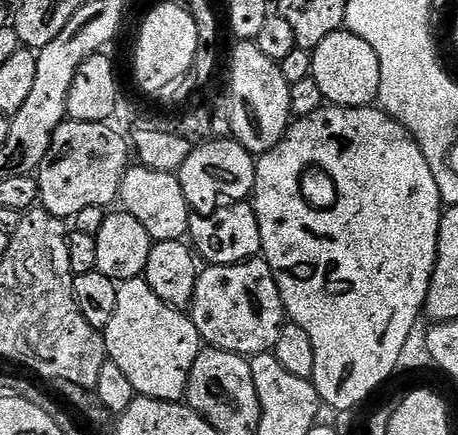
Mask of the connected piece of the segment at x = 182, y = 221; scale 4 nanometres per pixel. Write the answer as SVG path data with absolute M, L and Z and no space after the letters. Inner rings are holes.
M142 166L128 167L119 187L118 203L122 211L128 212L137 218L137 222L141 222L141 226L145 226L152 241L183 240L191 231L193 209L187 203L176 173L149 170Z

